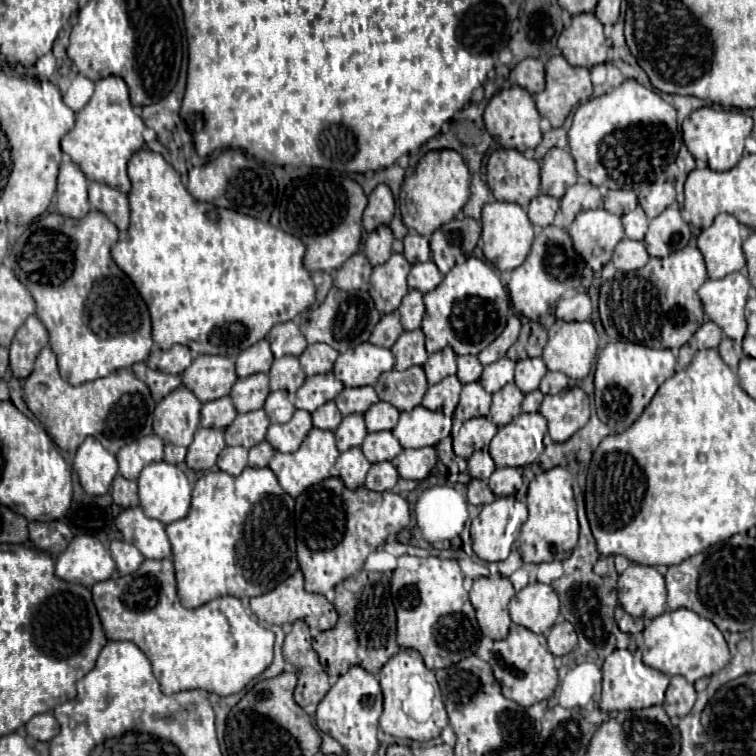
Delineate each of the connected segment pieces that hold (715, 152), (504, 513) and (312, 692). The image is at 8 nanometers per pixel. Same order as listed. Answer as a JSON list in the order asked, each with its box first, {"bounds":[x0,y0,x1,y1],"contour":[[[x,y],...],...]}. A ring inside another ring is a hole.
[{"bounds":[682,108,752,170],"contour":[[[700,108],[682,122],[682,136],[688,152],[704,160],[712,170],[730,170],[734,168],[744,154],[744,140],[752,132],[752,118],[740,110],[716,110],[716,108]]]},{"bounds":[472,498,524,562],"contour":[[[496,498],[494,504],[482,508],[486,512],[480,510],[480,516],[472,520],[472,550],[480,560],[498,562],[508,558],[520,524],[524,522],[522,508],[516,500],[510,506],[510,518],[508,506],[510,498]]]},{"bounds":[282,620,330,708],"contour":[[[296,620],[292,632],[286,636],[282,646],[284,660],[288,660],[298,672],[298,684],[294,690],[294,700],[302,708],[308,704],[318,704],[330,690],[328,674],[318,662],[316,652],[312,650],[312,636],[306,622]]]}]

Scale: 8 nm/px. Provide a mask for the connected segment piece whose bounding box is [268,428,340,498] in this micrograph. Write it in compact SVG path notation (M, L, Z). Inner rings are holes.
M312 428L312 432L308 432L308 436L304 438L302 446L296 452L290 452L290 454L276 452L276 456L272 458L272 464L268 464L268 466L276 474L284 492L288 492L292 498L296 498L296 496L300 496L300 492L304 492L304 488L308 488L312 484L318 484L320 480L326 480L330 476L338 476L338 470L334 466L338 454L340 452L336 448L334 432Z

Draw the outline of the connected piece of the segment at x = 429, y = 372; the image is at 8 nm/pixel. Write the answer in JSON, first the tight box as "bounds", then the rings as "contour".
{"bounds":[424,348,456,386],"contour":[[[442,348],[440,352],[430,354],[428,362],[424,364],[424,372],[430,386],[450,374],[456,374],[456,354],[452,352],[452,348]]]}

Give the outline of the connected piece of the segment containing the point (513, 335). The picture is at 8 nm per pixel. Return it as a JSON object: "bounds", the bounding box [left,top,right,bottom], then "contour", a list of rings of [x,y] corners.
{"bounds":[478,314,520,366],"contour":[[[512,314],[508,318],[508,324],[506,324],[504,332],[488,348],[484,348],[484,352],[478,354],[478,360],[482,362],[482,366],[488,366],[488,364],[504,358],[506,350],[518,340],[518,334],[520,334],[520,320]]]}

